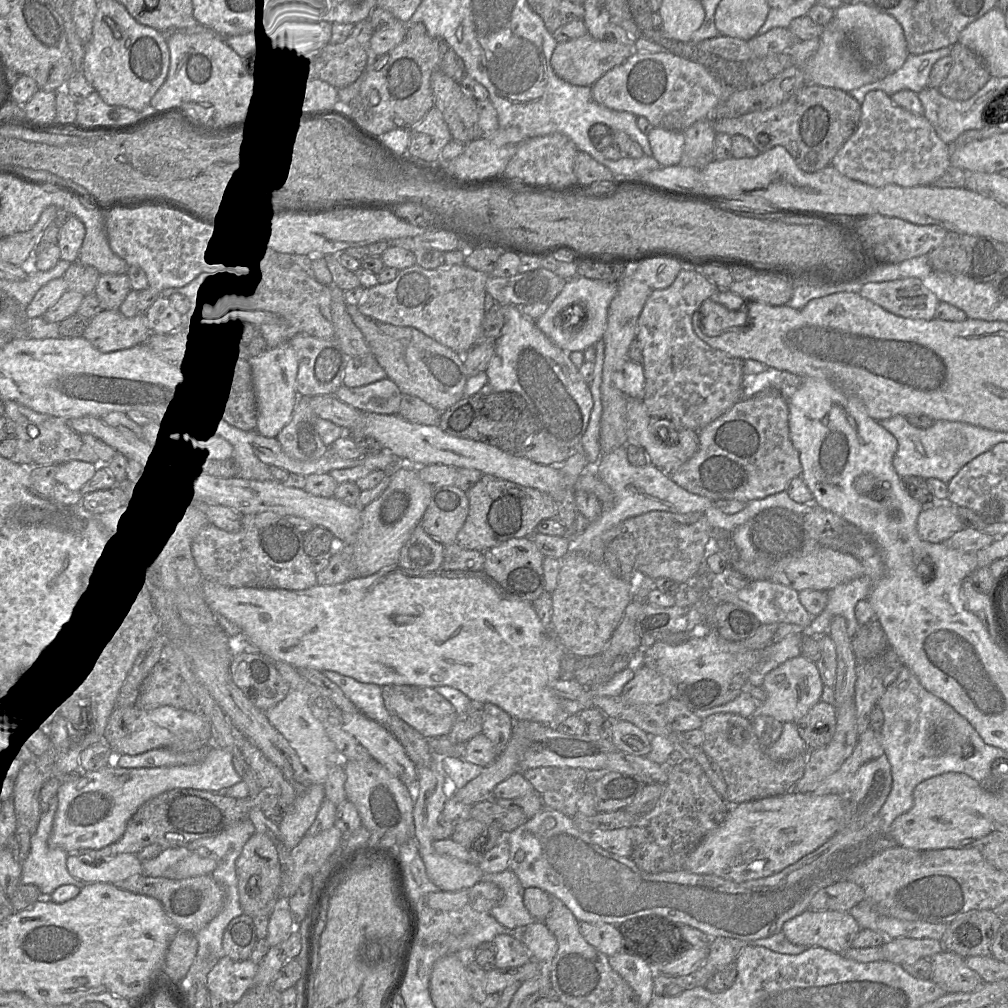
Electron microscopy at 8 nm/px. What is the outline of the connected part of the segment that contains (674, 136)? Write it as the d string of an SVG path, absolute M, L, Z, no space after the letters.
M663 128L653 129L647 134L652 150L652 157L661 167L683 163L684 133Z

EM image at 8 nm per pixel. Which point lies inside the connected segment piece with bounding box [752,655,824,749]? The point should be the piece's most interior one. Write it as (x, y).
(792, 688)

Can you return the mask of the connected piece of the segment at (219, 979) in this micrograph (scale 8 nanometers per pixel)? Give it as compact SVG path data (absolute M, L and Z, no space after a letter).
M223 956L207 974L206 988L210 995L233 1005L253 986L257 972L258 964L250 959L233 961Z

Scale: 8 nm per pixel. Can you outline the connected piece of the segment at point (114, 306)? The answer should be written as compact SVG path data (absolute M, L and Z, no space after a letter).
M101 274L95 286L103 310L119 310L131 290L127 274Z

